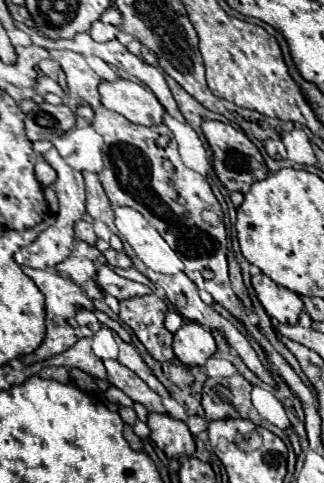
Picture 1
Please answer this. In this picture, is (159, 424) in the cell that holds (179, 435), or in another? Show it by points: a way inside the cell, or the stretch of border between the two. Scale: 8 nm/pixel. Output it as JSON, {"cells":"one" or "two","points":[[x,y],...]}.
{"cells":"one","points":[[173,428]]}

